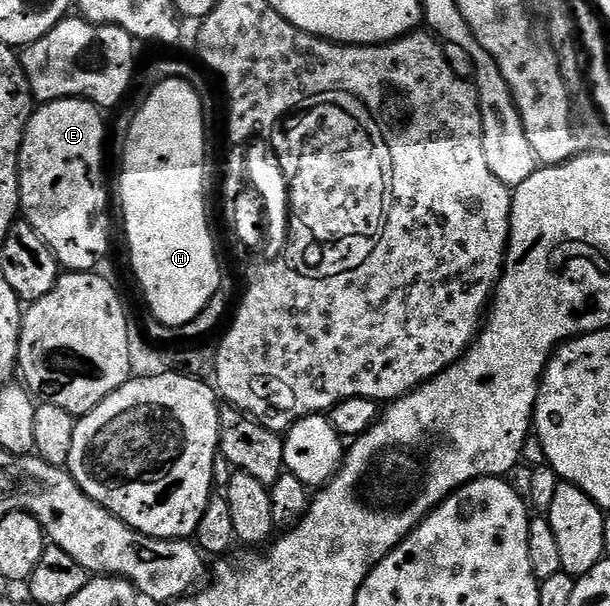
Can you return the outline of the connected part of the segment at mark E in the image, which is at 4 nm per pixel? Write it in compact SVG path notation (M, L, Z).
M60 98L57 102L43 103L39 108L33 109L32 119L24 133L24 142L20 145L20 209L23 221L31 224L34 232L46 240L46 244L60 261L61 267L68 272L92 272L108 254L108 230L104 226L96 226L96 221L104 214L108 206L108 190L104 187L104 118L99 109L91 102L82 98Z

